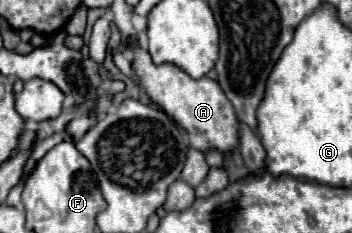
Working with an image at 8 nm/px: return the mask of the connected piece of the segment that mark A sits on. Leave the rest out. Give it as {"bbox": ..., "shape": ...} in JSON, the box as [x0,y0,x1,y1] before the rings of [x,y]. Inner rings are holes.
{"bbox":[129,38,239,154],"shape":[[[129,38],[129,46],[135,54],[133,70],[137,76],[137,84],[145,88],[149,98],[159,104],[181,128],[187,130],[189,134],[189,144],[195,150],[205,152],[221,152],[221,154],[231,154],[235,146],[239,144],[239,120],[235,116],[235,110],[231,102],[225,98],[223,90],[215,80],[199,78],[193,80],[189,74],[185,74],[181,68],[173,64],[161,64],[155,66],[151,62],[151,56],[147,50],[143,50],[139,44],[135,44],[133,38]]]}

